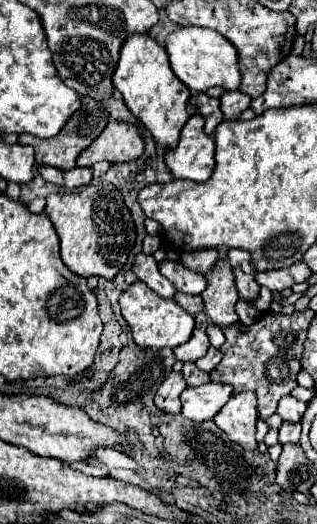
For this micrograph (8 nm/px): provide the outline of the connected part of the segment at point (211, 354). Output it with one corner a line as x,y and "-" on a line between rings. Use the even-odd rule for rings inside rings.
209,346
209,350
207,350
207,354
203,356
203,358
199,358
195,364
203,370
203,372
211,372
217,364
219,364
219,360
221,360
221,352
217,350
217,348
213,348
213,346

